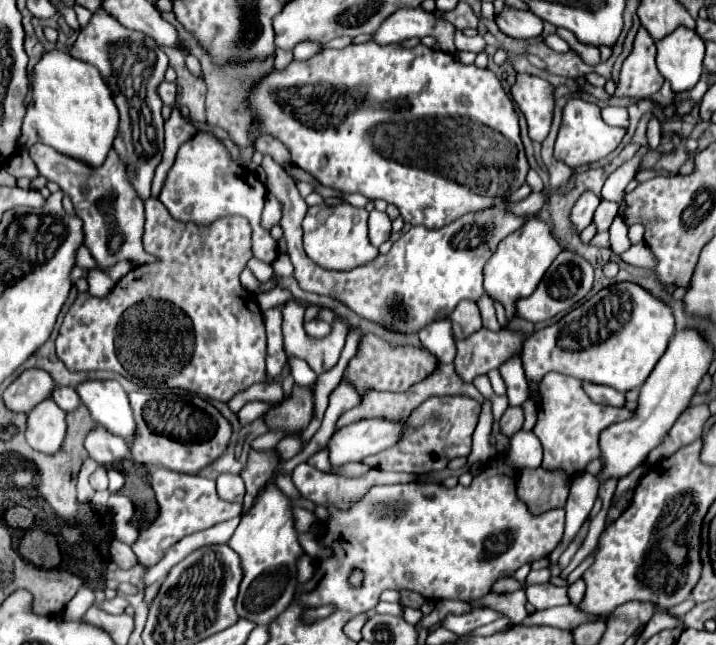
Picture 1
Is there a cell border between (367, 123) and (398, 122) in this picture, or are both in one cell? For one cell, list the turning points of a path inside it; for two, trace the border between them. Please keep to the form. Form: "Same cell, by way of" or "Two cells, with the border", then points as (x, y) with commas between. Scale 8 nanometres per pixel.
Same cell, by way of (376, 118)

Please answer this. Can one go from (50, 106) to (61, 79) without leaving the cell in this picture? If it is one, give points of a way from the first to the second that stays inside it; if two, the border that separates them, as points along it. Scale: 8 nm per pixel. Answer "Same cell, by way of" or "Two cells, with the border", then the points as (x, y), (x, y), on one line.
Same cell, by way of (66, 95)

